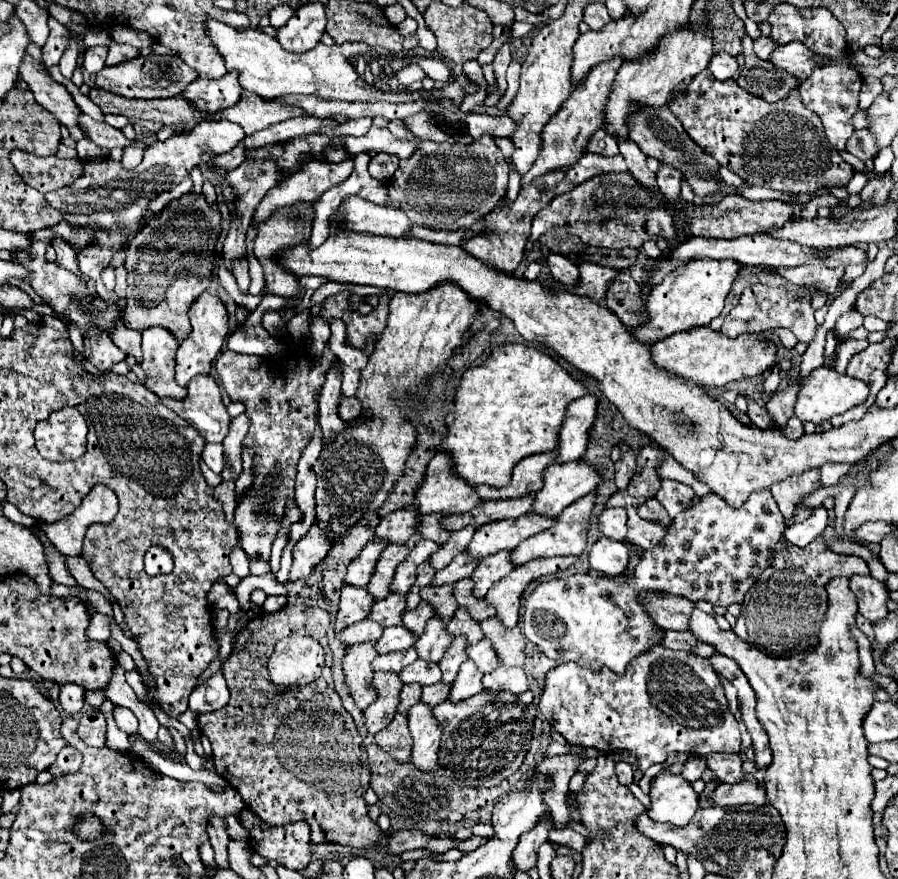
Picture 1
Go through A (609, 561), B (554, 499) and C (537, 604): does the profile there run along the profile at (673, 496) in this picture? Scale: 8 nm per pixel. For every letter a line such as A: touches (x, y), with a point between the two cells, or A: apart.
A: apart
B: apart
C: touches (680, 513)

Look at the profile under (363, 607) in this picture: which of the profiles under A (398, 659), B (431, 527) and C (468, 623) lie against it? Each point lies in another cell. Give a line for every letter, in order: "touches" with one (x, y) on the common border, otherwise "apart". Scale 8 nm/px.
A: apart
B: apart
C: apart

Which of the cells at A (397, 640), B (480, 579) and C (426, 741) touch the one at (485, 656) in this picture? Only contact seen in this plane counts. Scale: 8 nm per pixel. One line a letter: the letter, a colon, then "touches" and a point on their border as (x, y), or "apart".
A: apart
B: apart
C: apart

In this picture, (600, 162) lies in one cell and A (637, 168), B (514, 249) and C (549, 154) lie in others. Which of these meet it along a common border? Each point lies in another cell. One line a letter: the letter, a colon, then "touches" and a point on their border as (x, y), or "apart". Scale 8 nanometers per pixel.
A: touches (624, 160)
B: touches (568, 180)
C: touches (577, 162)

